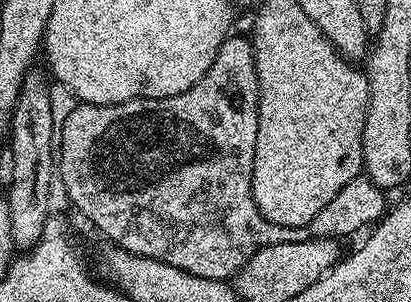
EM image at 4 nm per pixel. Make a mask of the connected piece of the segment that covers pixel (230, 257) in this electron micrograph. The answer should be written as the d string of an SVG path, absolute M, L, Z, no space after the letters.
M228 35L213 62L213 66L209 66L207 73L189 90L164 100L145 100L140 98L127 100L123 104L76 103L73 114L69 114L69 118L65 118L65 122L61 125L61 131L57 136L58 179L63 179L63 188L67 191L67 196L71 199L72 206L93 227L99 228L101 235L108 236L111 239L108 241L116 248L124 248L145 258L157 258L157 262L177 266L177 270L185 270L189 274L197 274L197 278L209 278L210 280L230 281L236 272L241 271L247 265L249 258L253 258L253 254L257 254L257 250L261 250L270 244L305 242L316 238L340 238L339 236L351 236L354 232L361 231L362 228L364 230L370 229L383 218L389 208L389 203L387 204L388 193L384 189L378 188L367 175L361 174L357 178L353 178L353 182L346 184L337 194L337 198L333 198L333 202L329 202L329 206L325 206L325 210L321 210L321 214L317 214L317 218L313 218L313 222L309 222L303 228L277 226L264 218L259 207L255 205L252 192L252 176L255 166L255 135L259 129L259 79L257 78L257 66L255 65L255 51L246 35L235 35Z

